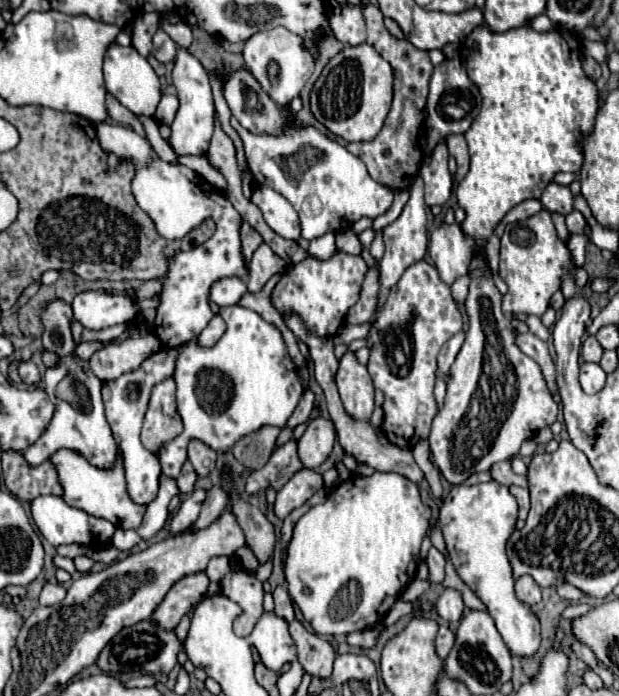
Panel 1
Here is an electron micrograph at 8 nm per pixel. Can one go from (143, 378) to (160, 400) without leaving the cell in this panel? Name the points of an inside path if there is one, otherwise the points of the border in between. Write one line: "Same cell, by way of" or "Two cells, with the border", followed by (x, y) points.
Two cells, with the border (157, 455), (149, 452), (143, 446), (140, 433), (145, 414), (148, 410), (152, 389), (159, 382), (173, 377)

